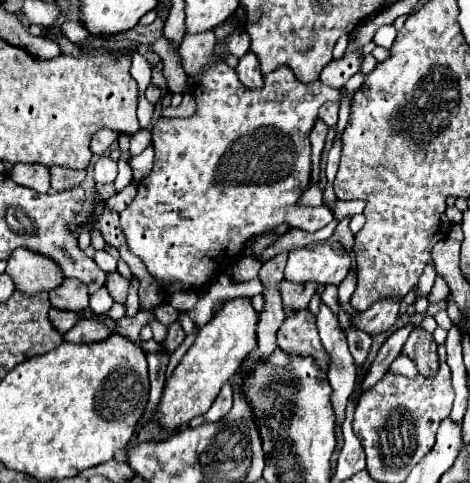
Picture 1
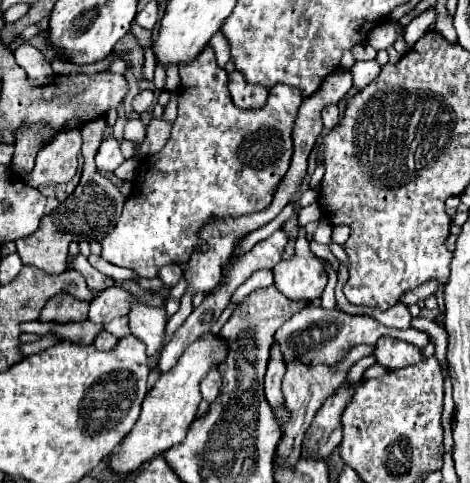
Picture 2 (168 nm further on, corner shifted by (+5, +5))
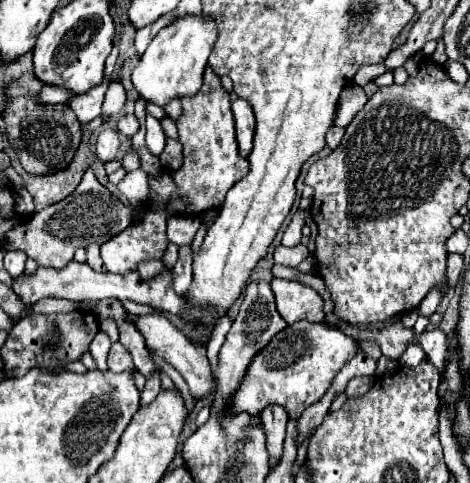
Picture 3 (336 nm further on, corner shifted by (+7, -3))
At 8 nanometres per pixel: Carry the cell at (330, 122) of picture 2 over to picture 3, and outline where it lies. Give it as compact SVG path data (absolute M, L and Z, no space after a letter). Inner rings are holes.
M332 126L332 128L328 130L328 134L326 134L326 146L328 146L328 148L336 148L336 146L340 144L342 136L344 136L344 128Z

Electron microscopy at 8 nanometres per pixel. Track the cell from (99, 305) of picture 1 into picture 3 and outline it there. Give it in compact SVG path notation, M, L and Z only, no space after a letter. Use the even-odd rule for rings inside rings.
M180 246L180 258L172 270L172 288L176 294L184 294L184 290L192 284L192 250L190 246Z

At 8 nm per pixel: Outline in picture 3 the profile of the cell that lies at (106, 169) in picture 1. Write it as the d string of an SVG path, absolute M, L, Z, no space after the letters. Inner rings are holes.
M104 128L98 136L98 142L96 142L96 154L98 154L98 160L100 162L112 162L118 154L118 148L120 148L120 142L118 142L118 132L112 130L112 128Z

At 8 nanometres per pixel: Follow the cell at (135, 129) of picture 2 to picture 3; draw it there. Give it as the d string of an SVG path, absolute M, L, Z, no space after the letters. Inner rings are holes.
M128 148L128 150L126 150L124 160L122 160L122 166L124 166L128 172L140 168L140 156L134 152L134 148Z

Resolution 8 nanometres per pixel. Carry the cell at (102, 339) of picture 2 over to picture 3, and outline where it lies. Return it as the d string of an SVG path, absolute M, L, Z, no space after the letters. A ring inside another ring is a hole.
M120 342L112 344L112 348L108 352L108 368L112 372L122 372L124 368L132 368L132 366L134 364L132 364L132 358L128 356L128 350Z

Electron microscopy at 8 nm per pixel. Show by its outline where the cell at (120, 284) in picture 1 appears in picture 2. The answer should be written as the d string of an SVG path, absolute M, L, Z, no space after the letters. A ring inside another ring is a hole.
M132 302L130 318L130 332L136 338L142 338L146 344L148 356L154 356L164 346L164 334L166 334L166 322L168 314L164 306L144 306L140 302Z

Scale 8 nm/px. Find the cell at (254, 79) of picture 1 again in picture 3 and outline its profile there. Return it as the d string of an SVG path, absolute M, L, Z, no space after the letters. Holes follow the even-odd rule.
M236 98L232 102L232 114L236 120L236 138L240 146L240 154L248 156L252 150L252 138L254 138L254 112L252 106L246 104L244 98Z

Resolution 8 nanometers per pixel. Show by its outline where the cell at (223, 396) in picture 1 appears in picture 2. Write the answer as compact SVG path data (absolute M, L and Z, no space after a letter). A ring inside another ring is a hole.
M210 368L208 376L204 376L204 380L202 380L202 384L200 384L202 398L208 400L208 402L212 402L212 400L218 396L218 392L220 392L220 384L222 384L220 372L214 370L214 368Z

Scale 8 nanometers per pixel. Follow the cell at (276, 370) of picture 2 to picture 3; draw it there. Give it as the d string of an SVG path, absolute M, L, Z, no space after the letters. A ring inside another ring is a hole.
M268 404L260 416L264 418L264 430L268 434L268 454L272 464L276 464L276 460L280 460L280 448L284 442L284 428L288 422L288 414L284 412L282 406Z

